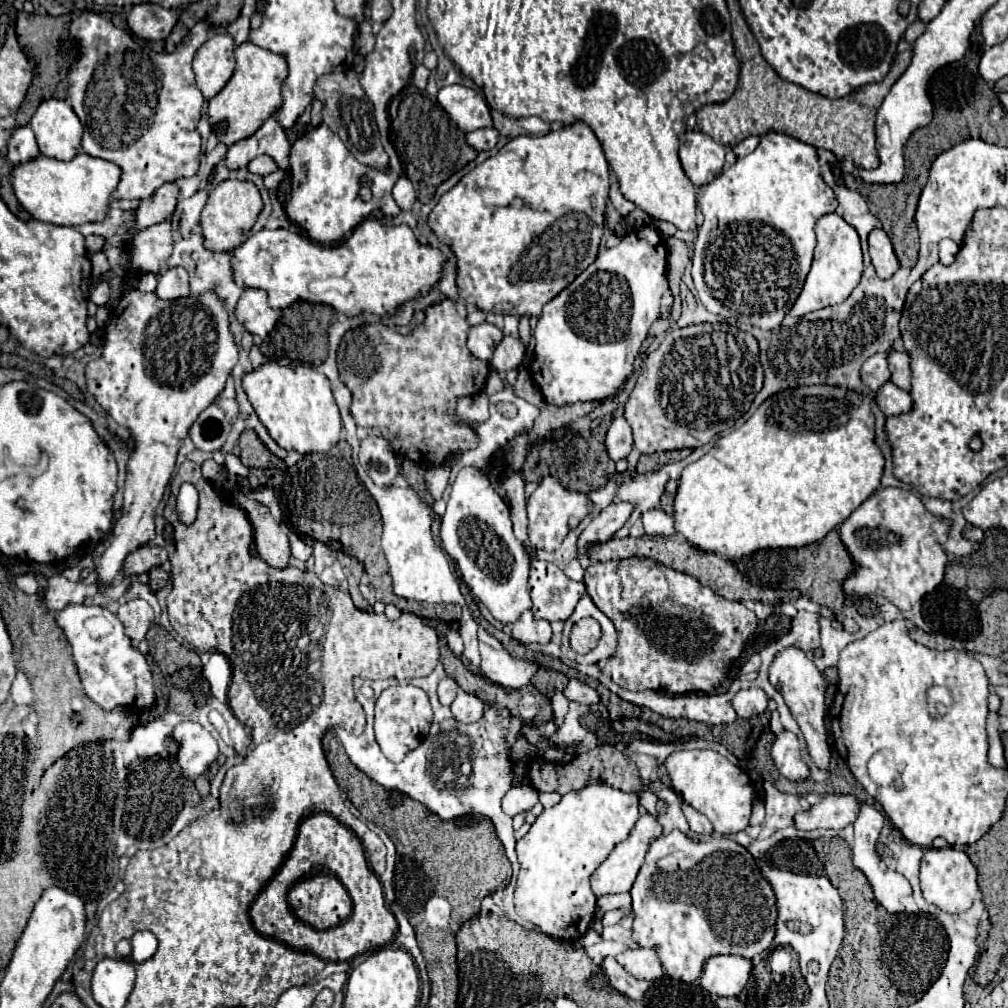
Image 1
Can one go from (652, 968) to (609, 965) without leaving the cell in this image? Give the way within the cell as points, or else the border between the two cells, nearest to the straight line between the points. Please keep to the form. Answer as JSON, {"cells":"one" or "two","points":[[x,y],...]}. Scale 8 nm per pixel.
{"cells":"two","points":[[615,958],[630,974],[632,974],[632,976],[635,976],[636,978],[638,978],[638,980],[645,980],[652,983]]}

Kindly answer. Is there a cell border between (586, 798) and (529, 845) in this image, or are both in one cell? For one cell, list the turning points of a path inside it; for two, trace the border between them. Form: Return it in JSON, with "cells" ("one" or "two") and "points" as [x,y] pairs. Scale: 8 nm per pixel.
{"cells":"one","points":[[535,846]]}

